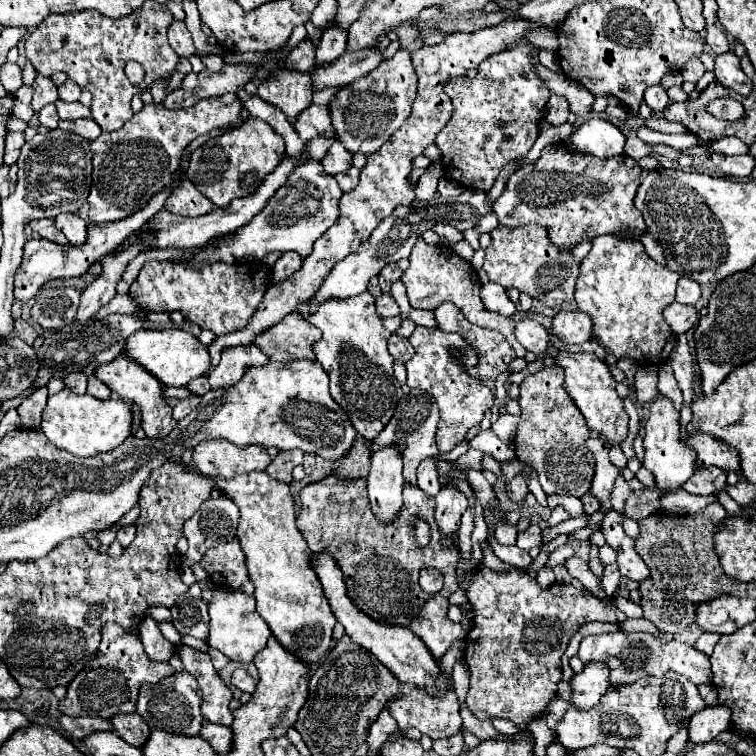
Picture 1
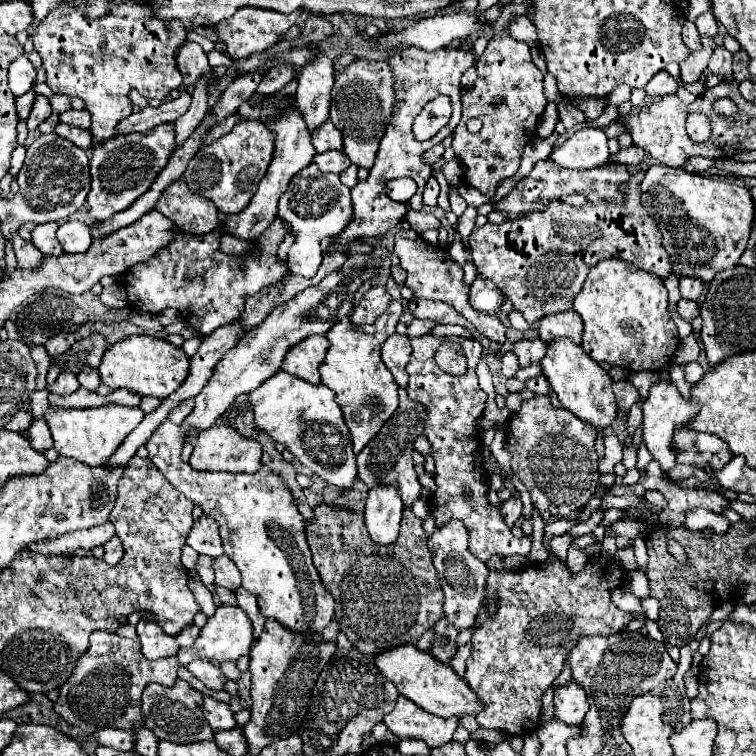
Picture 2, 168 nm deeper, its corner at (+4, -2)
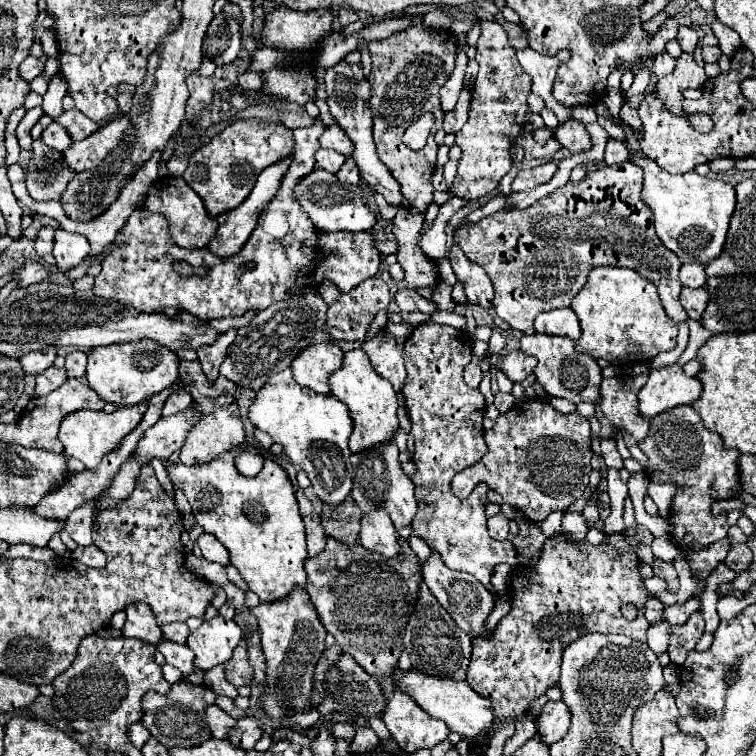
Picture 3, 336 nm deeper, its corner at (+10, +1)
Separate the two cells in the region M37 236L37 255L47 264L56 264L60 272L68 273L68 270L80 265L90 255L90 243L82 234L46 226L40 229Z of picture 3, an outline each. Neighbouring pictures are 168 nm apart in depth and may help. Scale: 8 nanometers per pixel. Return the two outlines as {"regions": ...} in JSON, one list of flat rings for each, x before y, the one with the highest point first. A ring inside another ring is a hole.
{"regions":[[[50,226,42,227,37,234,35,251,37,255,47,264,55,264,53,247,55,242,55,230]],[[62,228,55,230,53,256,60,272,68,273,68,270,80,265,89,257,90,251,90,243,82,234,67,232]]]}

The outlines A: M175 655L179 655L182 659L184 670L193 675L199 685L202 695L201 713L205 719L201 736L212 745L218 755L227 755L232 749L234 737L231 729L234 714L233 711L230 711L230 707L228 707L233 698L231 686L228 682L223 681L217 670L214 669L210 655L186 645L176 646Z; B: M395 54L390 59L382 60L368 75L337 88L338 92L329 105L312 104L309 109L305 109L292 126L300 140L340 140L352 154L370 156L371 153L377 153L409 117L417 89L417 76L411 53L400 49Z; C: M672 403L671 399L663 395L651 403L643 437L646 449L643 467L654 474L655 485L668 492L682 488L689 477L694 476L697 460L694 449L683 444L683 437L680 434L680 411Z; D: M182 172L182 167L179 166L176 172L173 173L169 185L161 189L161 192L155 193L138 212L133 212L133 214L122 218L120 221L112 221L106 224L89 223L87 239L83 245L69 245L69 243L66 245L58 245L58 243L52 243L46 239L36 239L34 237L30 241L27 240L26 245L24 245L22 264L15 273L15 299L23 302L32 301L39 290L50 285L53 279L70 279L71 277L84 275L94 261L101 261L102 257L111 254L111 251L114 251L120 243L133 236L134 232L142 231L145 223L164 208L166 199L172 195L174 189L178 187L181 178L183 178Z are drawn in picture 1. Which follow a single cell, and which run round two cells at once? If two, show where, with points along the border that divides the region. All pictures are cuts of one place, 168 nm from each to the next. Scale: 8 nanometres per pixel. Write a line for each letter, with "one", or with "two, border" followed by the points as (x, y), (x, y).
A: two, border (205, 721), (208, 720), (211, 723), (230, 727)
B: two, border (329, 105), (330, 117), (336, 129), (337, 139)
C: one
D: one

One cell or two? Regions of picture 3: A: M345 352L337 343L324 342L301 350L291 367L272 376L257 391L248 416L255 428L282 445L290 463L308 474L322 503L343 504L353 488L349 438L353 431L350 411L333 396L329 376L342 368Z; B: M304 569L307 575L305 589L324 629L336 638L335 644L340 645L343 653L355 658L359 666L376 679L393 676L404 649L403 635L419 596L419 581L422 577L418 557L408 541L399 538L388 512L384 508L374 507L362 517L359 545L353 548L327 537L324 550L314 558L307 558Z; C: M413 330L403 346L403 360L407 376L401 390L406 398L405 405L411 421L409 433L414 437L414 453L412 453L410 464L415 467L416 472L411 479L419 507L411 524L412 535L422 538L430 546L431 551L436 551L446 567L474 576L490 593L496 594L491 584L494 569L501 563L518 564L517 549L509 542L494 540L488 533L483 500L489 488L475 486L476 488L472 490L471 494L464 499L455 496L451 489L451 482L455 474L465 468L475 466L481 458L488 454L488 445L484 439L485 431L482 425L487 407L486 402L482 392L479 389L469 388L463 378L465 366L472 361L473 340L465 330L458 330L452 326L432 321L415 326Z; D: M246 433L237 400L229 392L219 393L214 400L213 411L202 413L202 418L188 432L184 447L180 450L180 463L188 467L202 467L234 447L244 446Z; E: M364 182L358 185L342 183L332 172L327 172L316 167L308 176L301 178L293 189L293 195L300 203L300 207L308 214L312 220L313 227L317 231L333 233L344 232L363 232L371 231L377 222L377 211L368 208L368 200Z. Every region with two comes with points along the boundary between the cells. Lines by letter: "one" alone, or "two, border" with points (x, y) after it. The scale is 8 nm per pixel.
A: two, border (291, 367), (293, 379), (297, 383), (309, 387), (317, 393), (332, 395)
B: two, border (400, 538), (400, 552), (391, 557), (359, 545)
C: one
D: one
E: one

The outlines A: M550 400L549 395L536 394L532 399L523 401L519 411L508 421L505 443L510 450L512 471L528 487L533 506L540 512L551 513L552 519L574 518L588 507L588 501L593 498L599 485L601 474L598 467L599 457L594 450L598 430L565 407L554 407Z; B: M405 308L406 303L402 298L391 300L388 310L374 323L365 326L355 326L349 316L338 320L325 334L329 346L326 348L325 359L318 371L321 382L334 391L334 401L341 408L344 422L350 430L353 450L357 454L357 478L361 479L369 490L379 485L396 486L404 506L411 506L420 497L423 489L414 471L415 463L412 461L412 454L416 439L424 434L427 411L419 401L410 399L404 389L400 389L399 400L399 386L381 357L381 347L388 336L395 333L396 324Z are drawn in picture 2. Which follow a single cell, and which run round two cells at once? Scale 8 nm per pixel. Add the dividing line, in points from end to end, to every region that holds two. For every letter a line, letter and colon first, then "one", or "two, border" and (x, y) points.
A: one
B: two, border (399, 400), (393, 412), (358, 454)

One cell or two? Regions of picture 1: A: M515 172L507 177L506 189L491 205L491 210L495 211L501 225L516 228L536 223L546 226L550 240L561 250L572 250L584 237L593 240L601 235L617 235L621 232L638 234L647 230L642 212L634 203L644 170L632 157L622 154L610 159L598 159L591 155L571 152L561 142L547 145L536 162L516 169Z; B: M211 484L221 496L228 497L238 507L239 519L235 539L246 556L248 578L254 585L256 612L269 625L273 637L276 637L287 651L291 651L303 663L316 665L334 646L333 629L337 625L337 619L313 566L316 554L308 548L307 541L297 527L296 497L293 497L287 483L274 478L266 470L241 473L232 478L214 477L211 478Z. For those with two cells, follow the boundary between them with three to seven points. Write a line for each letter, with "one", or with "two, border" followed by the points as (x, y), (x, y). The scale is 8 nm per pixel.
A: one
B: one

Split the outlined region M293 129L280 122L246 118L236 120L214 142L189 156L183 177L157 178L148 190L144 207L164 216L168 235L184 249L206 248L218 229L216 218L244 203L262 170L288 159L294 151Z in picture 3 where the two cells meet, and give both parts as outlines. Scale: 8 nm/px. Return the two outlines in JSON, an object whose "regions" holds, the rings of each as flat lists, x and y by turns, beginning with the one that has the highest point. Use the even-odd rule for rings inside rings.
{"regions":[[[246,118,236,120,214,142,202,146,189,156,183,179,186,184,202,198,206,212,217,218,223,212,229,212,244,203,257,182,262,170,288,159,294,151,295,140,293,129,280,122]],[[169,175,157,178,145,196,144,207,149,212,164,216,168,224,168,235,180,248,206,248,218,229,216,218,206,212,202,198,186,184,183,177]]]}

